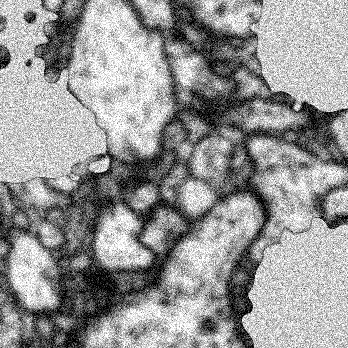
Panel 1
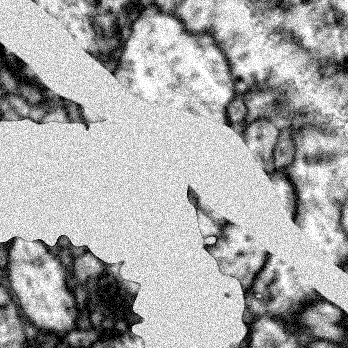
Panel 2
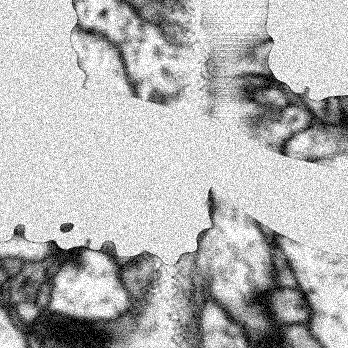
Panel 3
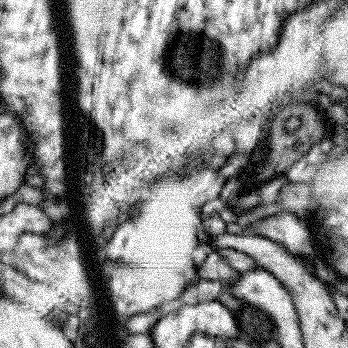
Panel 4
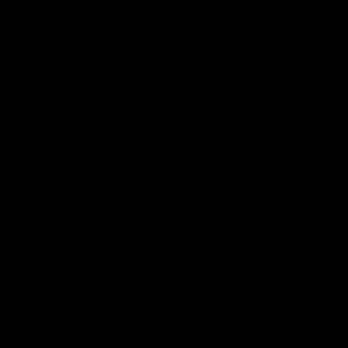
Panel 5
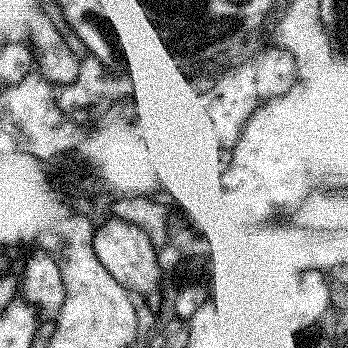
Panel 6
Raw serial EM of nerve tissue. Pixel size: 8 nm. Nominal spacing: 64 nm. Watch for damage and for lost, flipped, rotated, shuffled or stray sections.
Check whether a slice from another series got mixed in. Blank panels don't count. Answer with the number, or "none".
4

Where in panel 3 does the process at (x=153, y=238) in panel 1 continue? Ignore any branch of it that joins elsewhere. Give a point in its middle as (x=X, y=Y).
(x=137, y=276)

